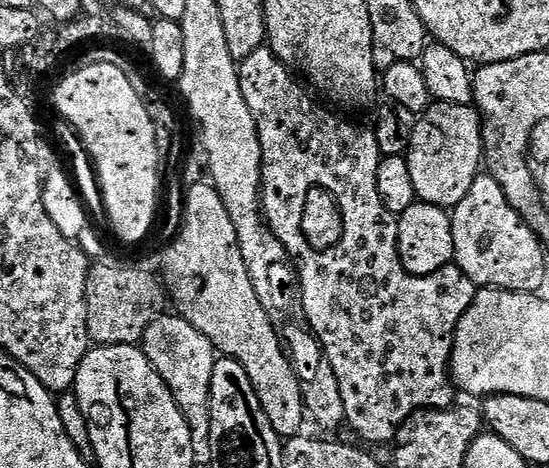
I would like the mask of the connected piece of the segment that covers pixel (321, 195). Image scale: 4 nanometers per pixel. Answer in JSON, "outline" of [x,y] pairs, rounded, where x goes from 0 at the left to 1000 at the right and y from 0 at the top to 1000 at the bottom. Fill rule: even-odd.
{"outline":[[[490,98],[464,105],[464,113],[444,120],[437,128],[439,188],[443,207],[450,216],[450,233],[457,233],[457,250],[468,259],[468,282],[475,303],[479,327],[479,353],[475,355],[475,432],[485,470],[503,502],[543,556],[556,553],[557,571],[545,579],[548,628],[545,643],[556,656],[556,688],[565,707],[576,716],[592,750],[592,761],[603,771],[603,788],[610,788],[610,806],[617,814],[617,840],[625,840],[625,874],[628,876],[630,906],[638,906],[650,919],[652,929],[672,947],[714,949],[723,934],[723,919],[760,878],[776,874],[801,874],[827,868],[825,835],[829,821],[821,808],[821,778],[825,771],[825,716],[832,707],[836,686],[843,669],[851,669],[867,650],[869,607],[843,583],[840,573],[820,566],[800,575],[783,588],[750,588],[734,575],[730,551],[723,538],[723,470],[725,462],[712,457],[705,438],[698,438],[698,421],[690,421],[690,353],[696,344],[696,327],[690,318],[690,301],[683,301],[683,284],[670,269],[656,271],[607,237],[590,229],[590,218],[576,220],[563,205],[565,188],[528,145],[521,143],[505,124]]]}

